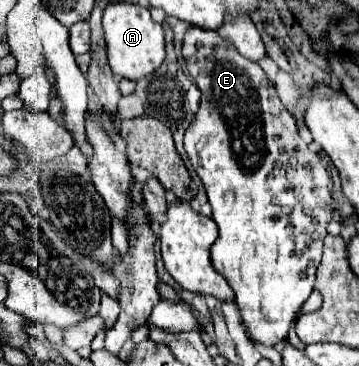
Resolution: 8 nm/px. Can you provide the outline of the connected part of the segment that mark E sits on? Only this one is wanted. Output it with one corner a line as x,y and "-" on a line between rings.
189,27
185,41
183,41
183,59
187,63
187,69
193,77
193,81
197,83
199,91
201,91
201,107
195,115
195,121
191,123
191,127
185,133
185,151
189,155
189,161
193,165
193,169
197,171
199,179
203,181
205,193
209,197
209,203
213,207
213,219
219,225
219,237
211,247
211,263
213,267
227,279
229,287
235,293
235,303
241,311
241,319
247,327
247,333
251,337
253,343
265,345
265,347
275,347
279,341
287,339
287,333
291,329
291,323
297,319
303,303
307,301
307,297
313,291
313,281
315,281
315,269
319,267
321,261
321,247
323,247
323,239
327,235
327,223
333,219
333,207
331,207
331,177
327,173
327,169
323,167
321,159
317,153
309,151
309,145
299,137
297,133
297,125
293,115
285,109
285,105
281,103
281,99
277,97
275,85
269,83
265,71
257,65
247,61
245,57
241,57
237,53
237,49
233,45
229,45
229,41
223,41
219,37
217,31
205,31
205,29
197,29
197,27

